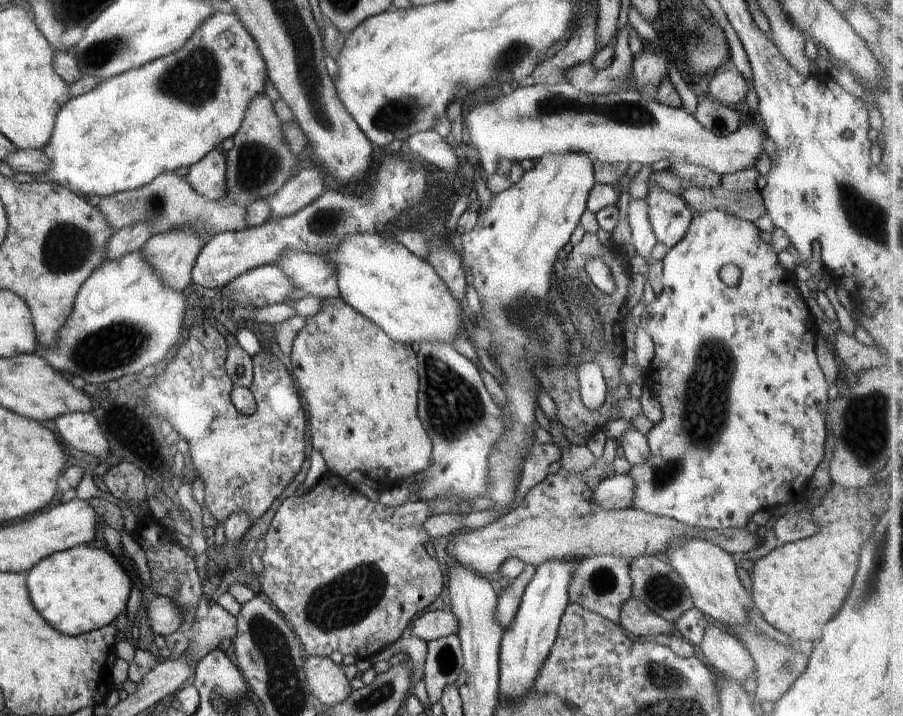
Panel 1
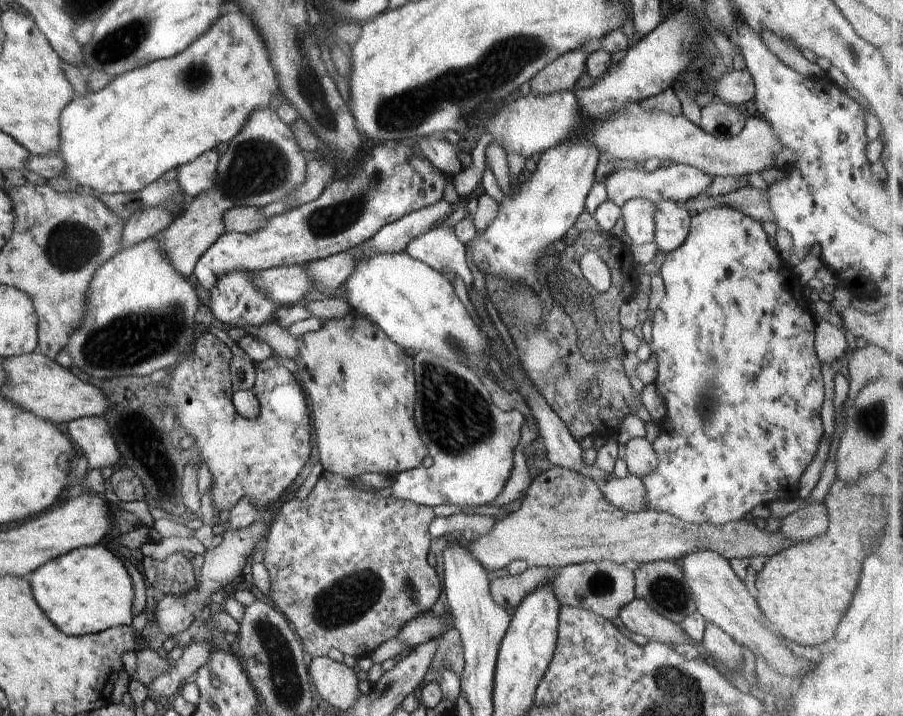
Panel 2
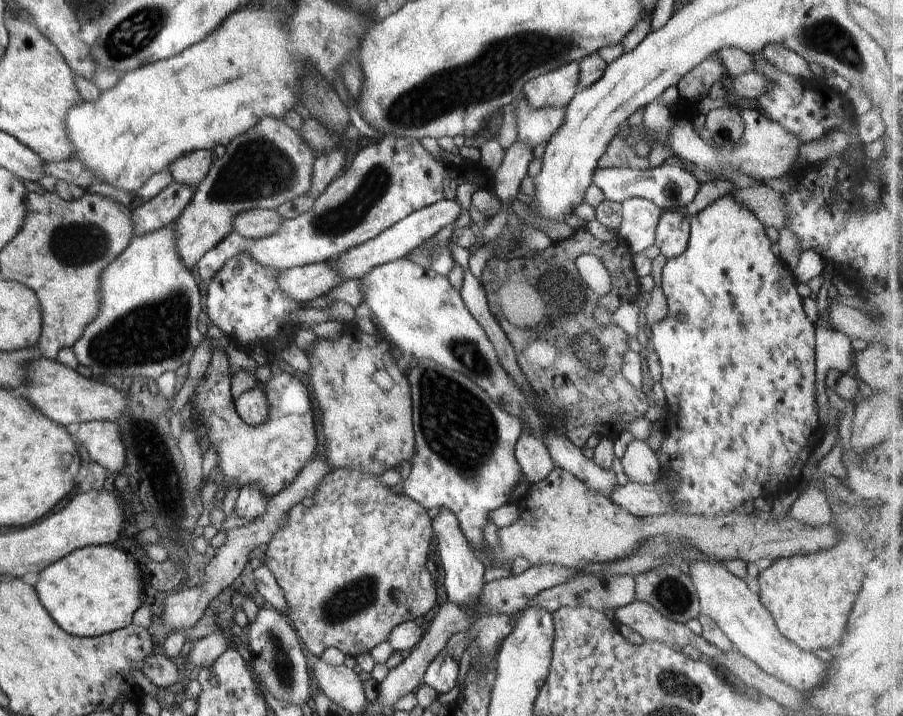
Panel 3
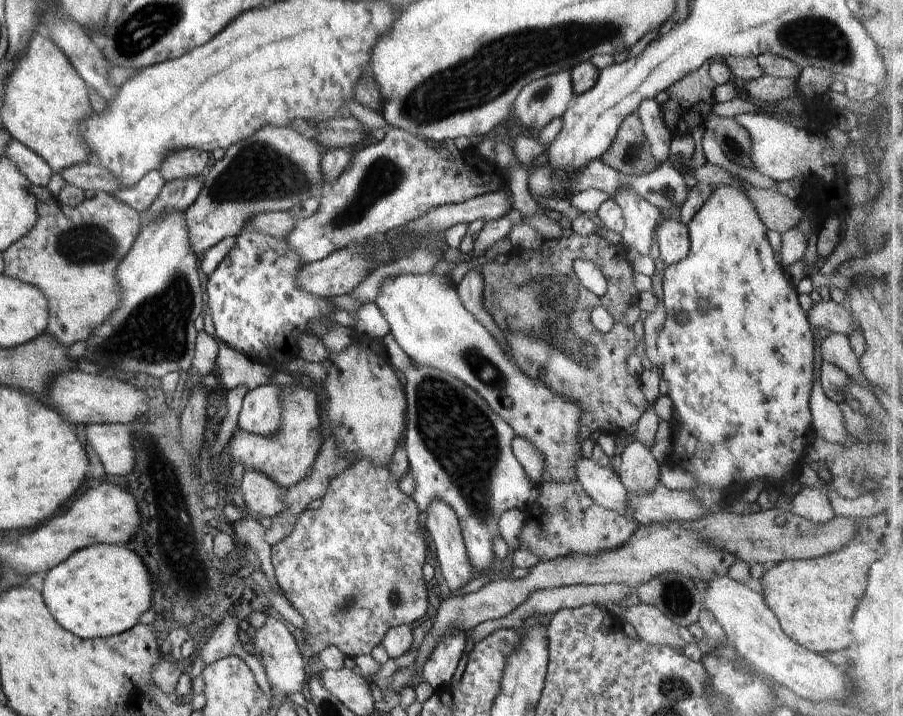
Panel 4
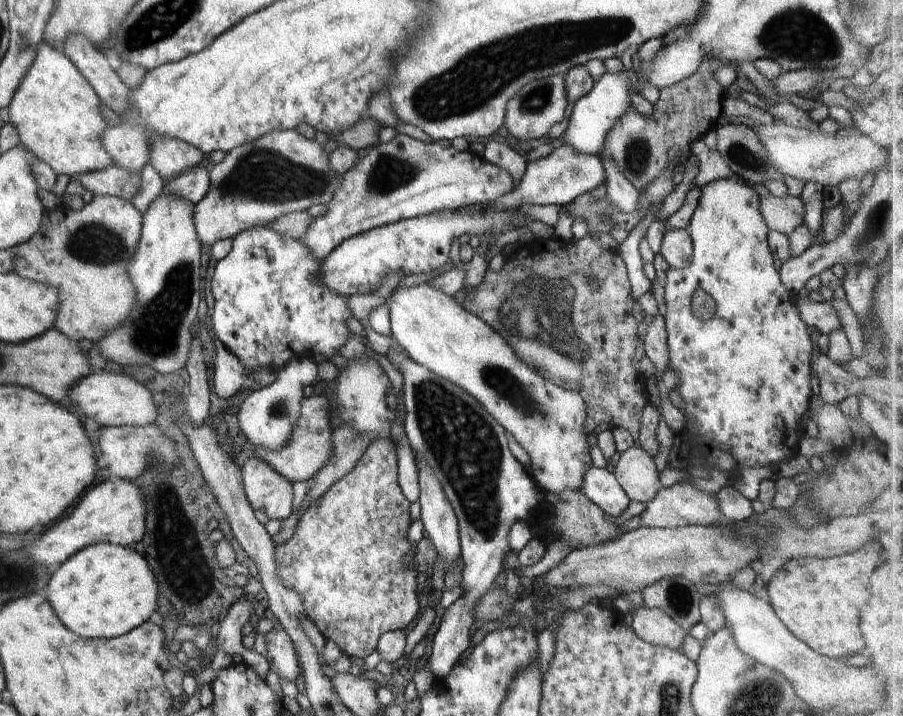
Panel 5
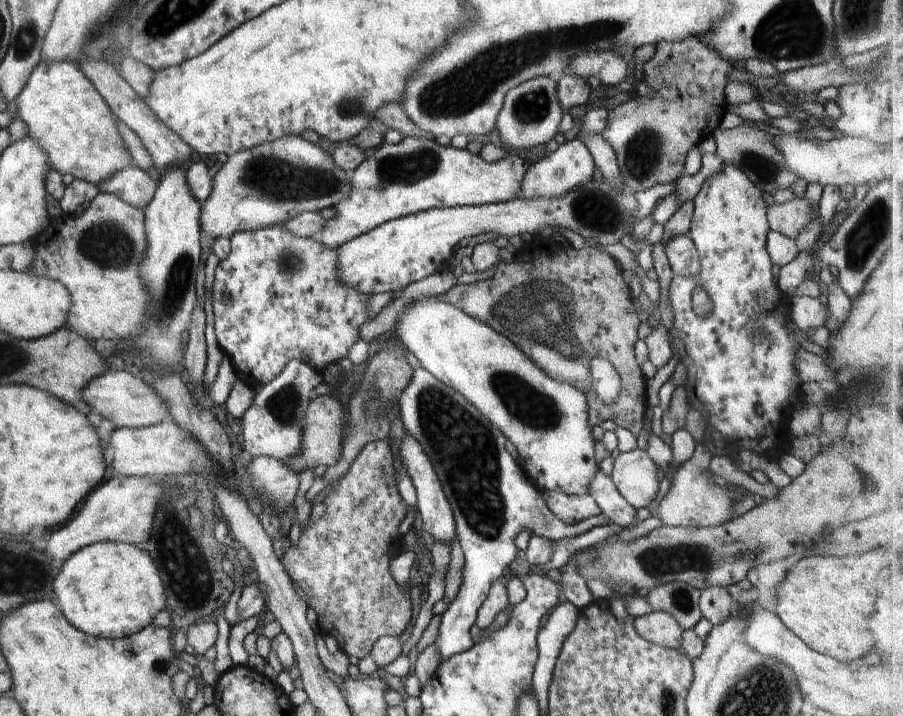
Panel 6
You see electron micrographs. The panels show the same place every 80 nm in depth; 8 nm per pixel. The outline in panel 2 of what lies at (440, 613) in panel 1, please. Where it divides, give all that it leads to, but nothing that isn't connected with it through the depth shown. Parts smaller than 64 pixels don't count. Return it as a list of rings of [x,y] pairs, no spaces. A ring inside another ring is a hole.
[[[433,612],[418,615],[400,629],[396,638],[408,647],[415,647],[428,639],[440,637],[446,630],[439,618]]]

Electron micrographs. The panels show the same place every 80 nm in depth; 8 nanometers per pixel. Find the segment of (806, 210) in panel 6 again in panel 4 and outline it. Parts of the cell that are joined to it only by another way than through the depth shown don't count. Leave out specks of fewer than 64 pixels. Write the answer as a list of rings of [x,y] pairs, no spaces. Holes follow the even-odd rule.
[[[753,186],[745,191],[768,231],[782,234],[799,226],[803,217],[799,200],[789,199],[778,191]]]

